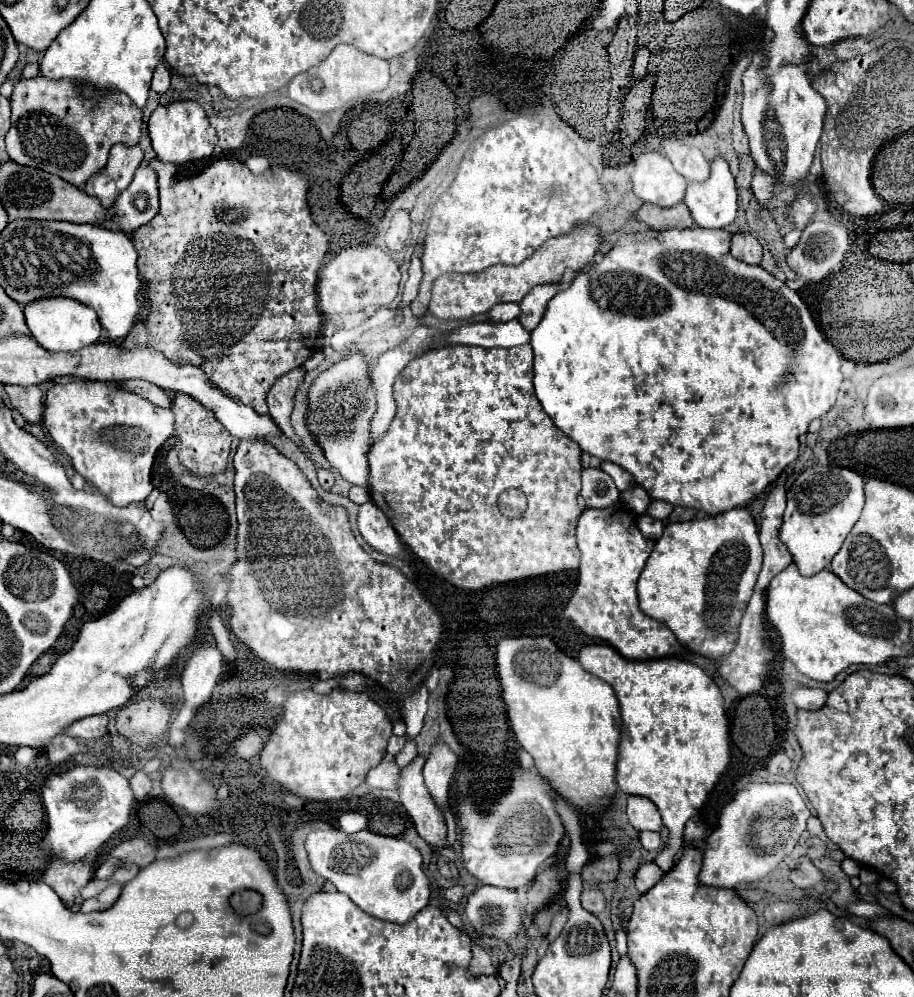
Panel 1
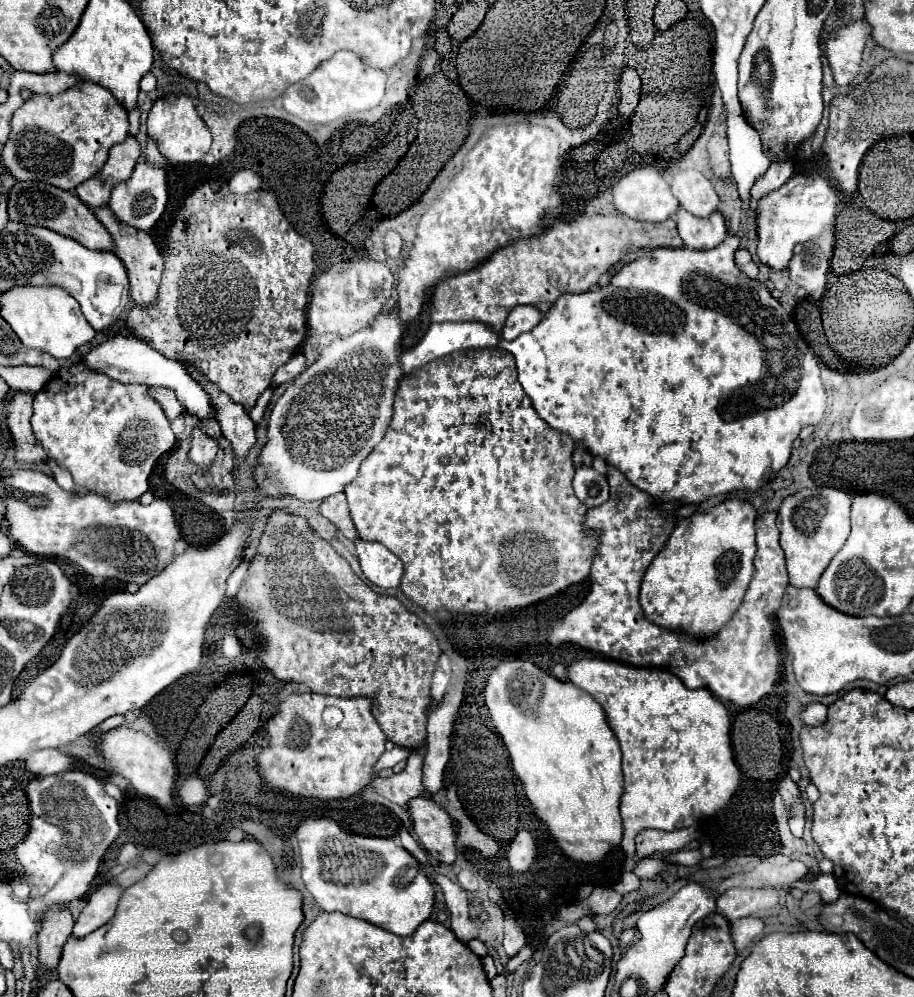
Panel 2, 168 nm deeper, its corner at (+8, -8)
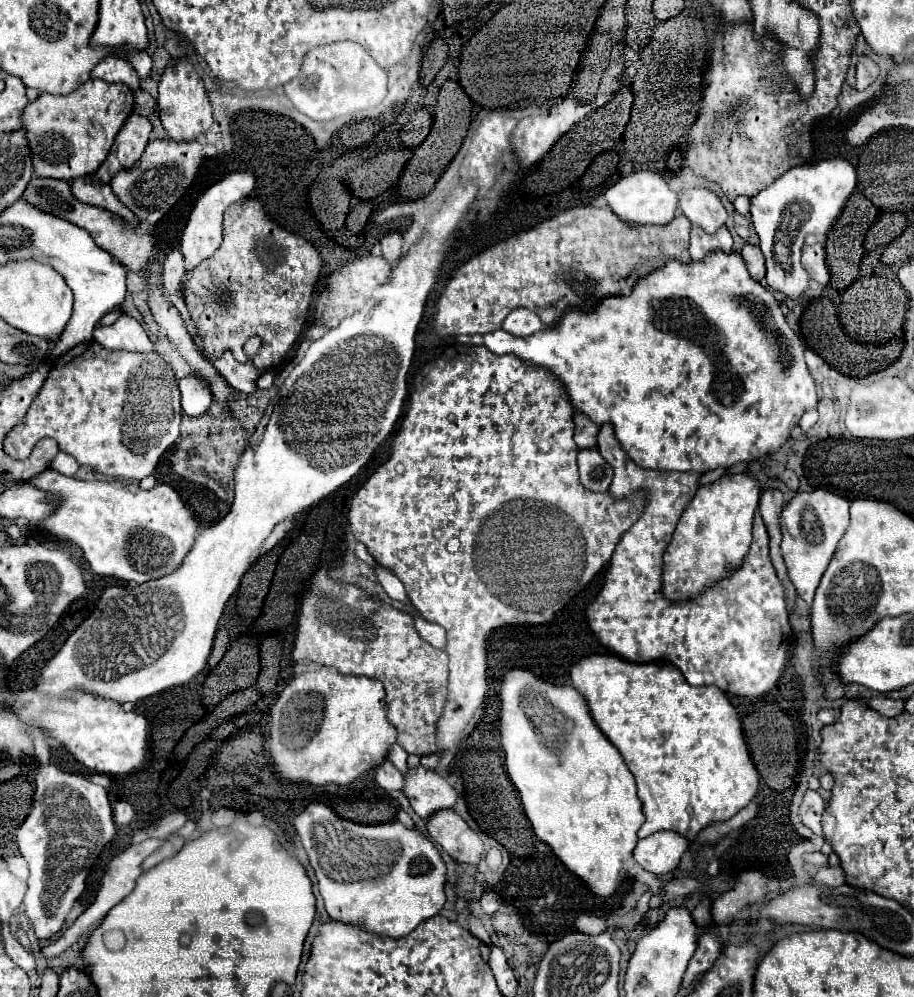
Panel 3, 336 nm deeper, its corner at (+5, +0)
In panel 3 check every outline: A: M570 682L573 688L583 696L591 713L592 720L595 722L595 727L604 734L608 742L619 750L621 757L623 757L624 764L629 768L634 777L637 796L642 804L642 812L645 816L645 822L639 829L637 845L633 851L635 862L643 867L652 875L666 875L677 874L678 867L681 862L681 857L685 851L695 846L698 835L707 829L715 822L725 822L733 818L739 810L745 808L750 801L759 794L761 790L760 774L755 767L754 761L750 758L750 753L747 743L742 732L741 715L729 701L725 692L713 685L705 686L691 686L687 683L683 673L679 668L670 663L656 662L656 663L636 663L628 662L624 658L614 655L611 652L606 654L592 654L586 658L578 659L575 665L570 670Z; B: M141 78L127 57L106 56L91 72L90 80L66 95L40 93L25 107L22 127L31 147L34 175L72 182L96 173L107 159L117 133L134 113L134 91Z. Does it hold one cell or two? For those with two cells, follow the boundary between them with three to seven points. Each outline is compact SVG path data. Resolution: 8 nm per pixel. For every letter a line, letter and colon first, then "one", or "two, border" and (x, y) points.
A: two, border (640, 839), (657, 831), (670, 830), (679, 834), (691, 846)
B: two, border (90, 79), (97, 77), (109, 82), (124, 83), (133, 91)

